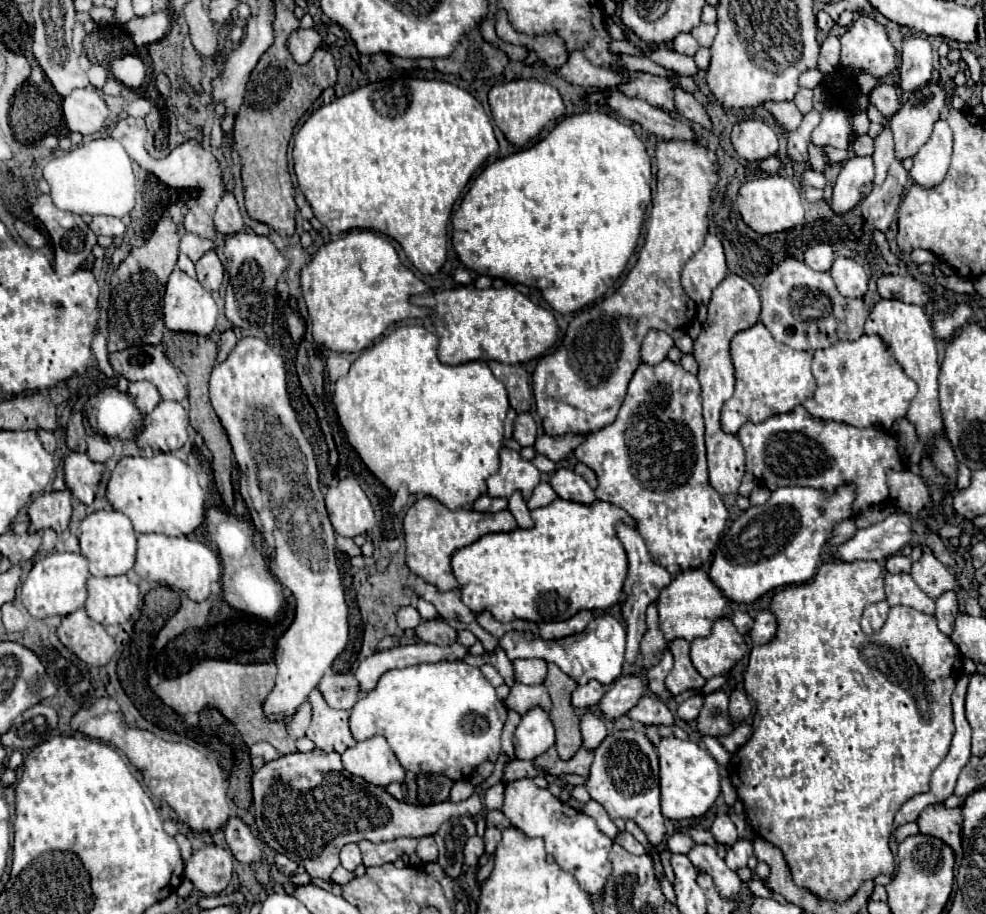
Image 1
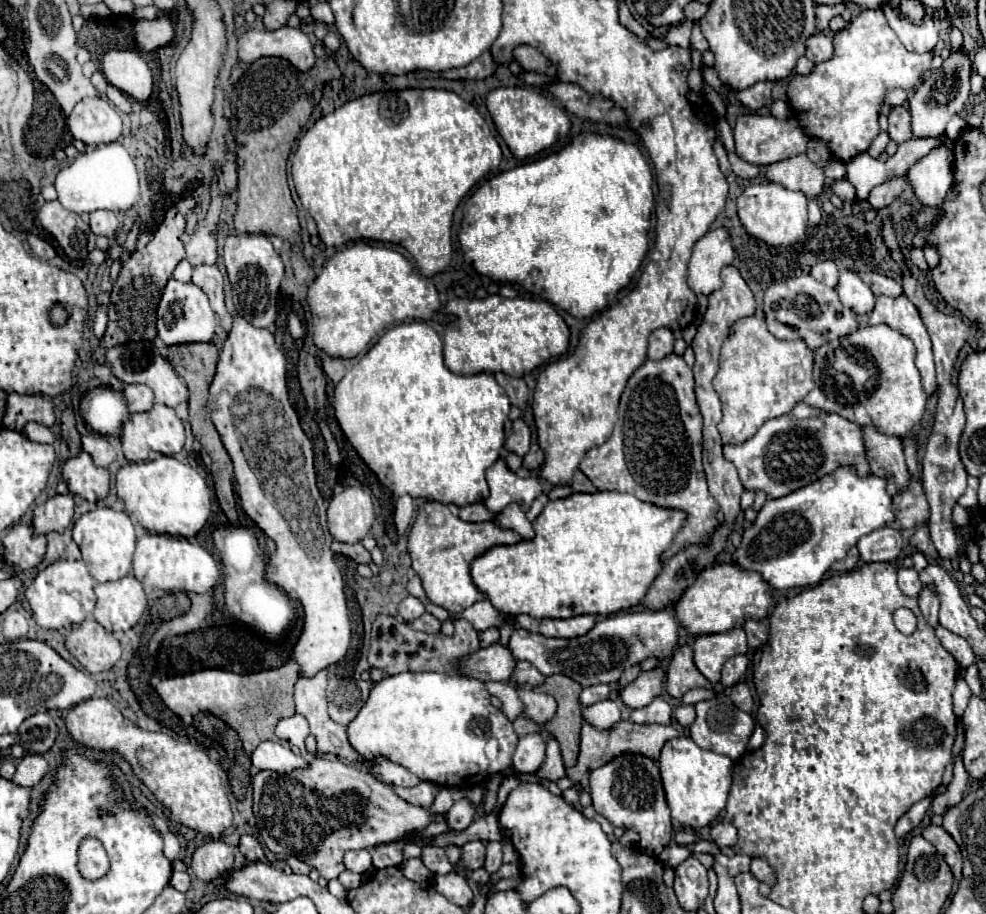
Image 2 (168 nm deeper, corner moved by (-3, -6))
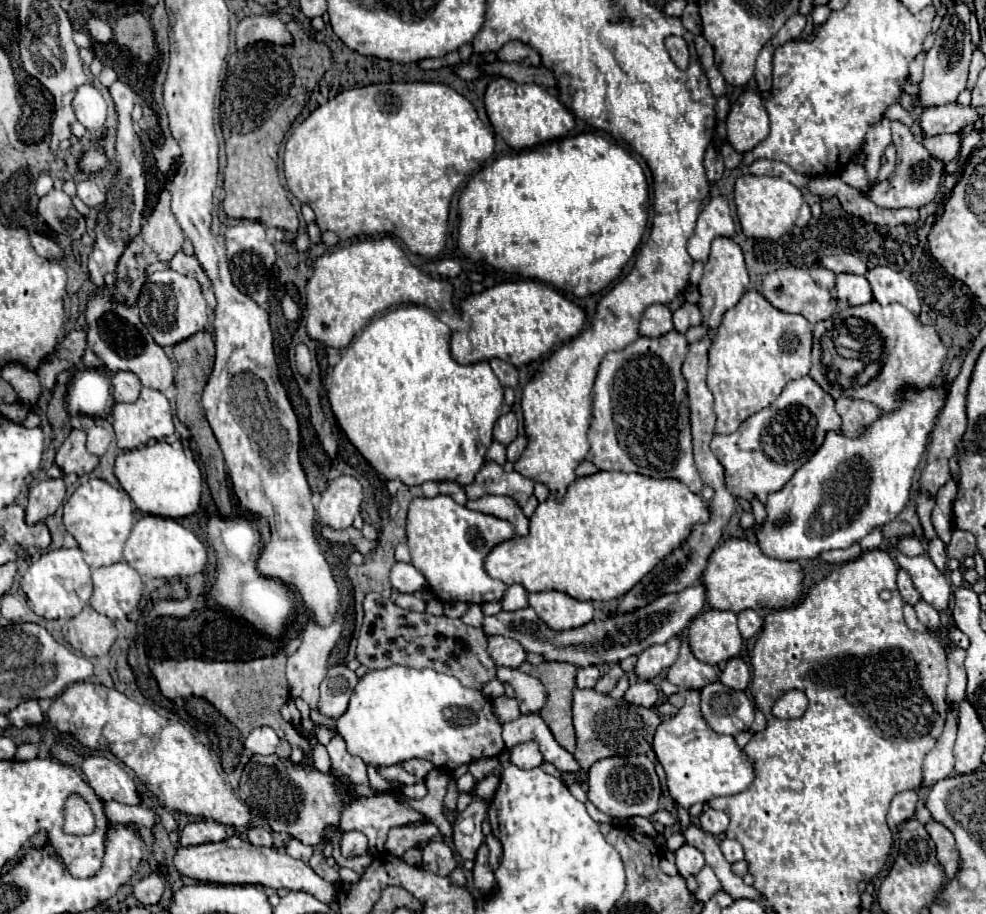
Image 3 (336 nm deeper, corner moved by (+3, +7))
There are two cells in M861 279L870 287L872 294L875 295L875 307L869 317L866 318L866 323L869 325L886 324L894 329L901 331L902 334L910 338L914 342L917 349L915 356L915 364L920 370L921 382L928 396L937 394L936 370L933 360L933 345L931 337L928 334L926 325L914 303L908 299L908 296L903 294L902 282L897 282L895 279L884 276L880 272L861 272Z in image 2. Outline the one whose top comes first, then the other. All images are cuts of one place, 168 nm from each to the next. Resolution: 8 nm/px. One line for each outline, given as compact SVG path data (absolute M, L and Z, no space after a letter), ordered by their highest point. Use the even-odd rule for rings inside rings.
M861 272L860 276L875 296L897 297L898 295L903 295L902 282L897 282L895 279L884 276L880 272Z
M886 295L875 296L875 307L869 317L866 318L866 323L869 325L886 324L894 329L901 331L902 334L910 338L914 342L917 349L915 356L915 364L920 370L921 382L928 396L937 394L936 370L933 360L933 345L931 337L928 334L926 325L914 303L908 299L908 296L898 295L897 297L889 297Z

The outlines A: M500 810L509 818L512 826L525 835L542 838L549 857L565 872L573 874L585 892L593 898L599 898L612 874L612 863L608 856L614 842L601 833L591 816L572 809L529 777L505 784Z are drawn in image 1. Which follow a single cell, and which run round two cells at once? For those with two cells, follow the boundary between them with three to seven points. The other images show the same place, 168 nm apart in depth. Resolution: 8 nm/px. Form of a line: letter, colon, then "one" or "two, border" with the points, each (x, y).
A: one

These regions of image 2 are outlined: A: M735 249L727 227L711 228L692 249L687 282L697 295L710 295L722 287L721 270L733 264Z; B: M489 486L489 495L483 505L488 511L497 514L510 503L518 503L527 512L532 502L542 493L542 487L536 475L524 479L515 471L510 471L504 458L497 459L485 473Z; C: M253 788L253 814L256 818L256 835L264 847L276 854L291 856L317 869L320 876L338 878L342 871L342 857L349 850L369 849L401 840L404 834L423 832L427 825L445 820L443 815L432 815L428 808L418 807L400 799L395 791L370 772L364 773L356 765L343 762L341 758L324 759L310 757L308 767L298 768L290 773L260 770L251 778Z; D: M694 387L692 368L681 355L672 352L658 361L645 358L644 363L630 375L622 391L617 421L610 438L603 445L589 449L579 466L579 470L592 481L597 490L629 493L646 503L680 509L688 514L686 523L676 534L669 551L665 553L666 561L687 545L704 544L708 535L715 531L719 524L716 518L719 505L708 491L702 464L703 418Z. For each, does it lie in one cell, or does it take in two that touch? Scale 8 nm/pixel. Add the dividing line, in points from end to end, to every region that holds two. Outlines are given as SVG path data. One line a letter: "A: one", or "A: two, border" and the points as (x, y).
A: one
B: one
C: one
D: one

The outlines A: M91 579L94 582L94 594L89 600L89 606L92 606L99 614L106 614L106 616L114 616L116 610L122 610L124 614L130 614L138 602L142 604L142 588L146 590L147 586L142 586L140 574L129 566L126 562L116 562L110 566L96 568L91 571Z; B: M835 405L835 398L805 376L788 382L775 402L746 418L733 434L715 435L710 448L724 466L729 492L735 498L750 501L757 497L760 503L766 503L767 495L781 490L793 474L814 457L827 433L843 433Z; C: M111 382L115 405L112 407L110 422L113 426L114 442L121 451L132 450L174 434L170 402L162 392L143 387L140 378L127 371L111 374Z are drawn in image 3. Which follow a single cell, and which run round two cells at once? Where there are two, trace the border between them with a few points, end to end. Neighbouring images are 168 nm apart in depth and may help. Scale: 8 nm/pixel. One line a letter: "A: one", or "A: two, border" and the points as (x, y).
A: one
B: one
C: two, border (142, 386), (138, 397), (134, 401), (115, 403)

